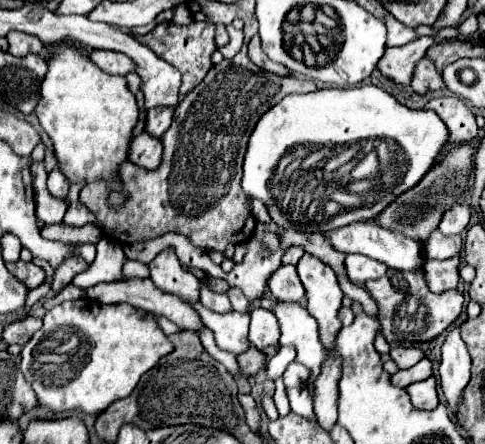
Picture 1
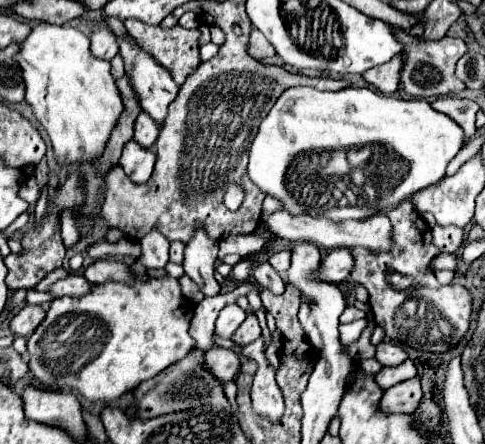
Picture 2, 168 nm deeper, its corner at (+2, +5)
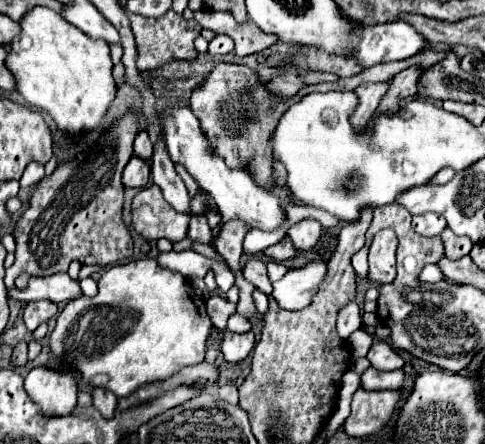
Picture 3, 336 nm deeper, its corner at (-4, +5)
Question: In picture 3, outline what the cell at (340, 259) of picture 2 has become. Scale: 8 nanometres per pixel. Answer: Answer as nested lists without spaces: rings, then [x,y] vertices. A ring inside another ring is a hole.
[[[320,258],[310,260],[306,266],[292,268],[282,280],[274,282],[272,296],[286,310],[300,310],[310,304],[310,300],[314,298],[326,276],[328,276],[326,260]]]

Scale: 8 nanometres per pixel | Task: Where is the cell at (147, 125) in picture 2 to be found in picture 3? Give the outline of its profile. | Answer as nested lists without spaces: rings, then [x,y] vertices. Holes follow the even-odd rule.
[[[142,130],[136,136],[136,140],[134,140],[134,154],[140,156],[140,158],[144,158],[144,160],[150,160],[150,156],[152,156],[152,142],[150,142],[146,130]]]

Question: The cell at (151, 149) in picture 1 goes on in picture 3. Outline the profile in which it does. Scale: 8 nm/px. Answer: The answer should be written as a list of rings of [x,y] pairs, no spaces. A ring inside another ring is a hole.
[[[136,154],[130,158],[130,162],[124,168],[124,186],[144,188],[150,180],[150,162],[144,158],[136,158]]]

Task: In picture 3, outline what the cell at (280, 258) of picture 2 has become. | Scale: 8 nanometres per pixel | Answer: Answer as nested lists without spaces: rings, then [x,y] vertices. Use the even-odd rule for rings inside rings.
[[[270,260],[270,262],[268,262],[268,276],[270,276],[270,280],[272,280],[272,282],[280,280],[286,272],[288,272],[288,268],[286,268],[282,262],[274,262],[274,260]]]

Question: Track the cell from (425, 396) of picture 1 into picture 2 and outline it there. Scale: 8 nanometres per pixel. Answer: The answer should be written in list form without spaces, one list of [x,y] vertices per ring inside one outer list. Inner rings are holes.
[[[410,378],[408,382],[400,382],[398,386],[388,388],[382,394],[380,400],[380,410],[384,414],[412,414],[422,398],[422,390],[420,390],[420,380],[418,378]]]

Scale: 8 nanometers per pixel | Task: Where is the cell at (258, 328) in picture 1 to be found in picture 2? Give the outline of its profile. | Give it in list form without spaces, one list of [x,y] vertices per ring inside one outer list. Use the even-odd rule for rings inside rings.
[[[250,314],[250,316],[240,324],[240,328],[232,334],[232,342],[234,342],[236,346],[246,346],[246,344],[254,342],[258,336],[260,336],[258,318],[256,318],[254,314]]]

